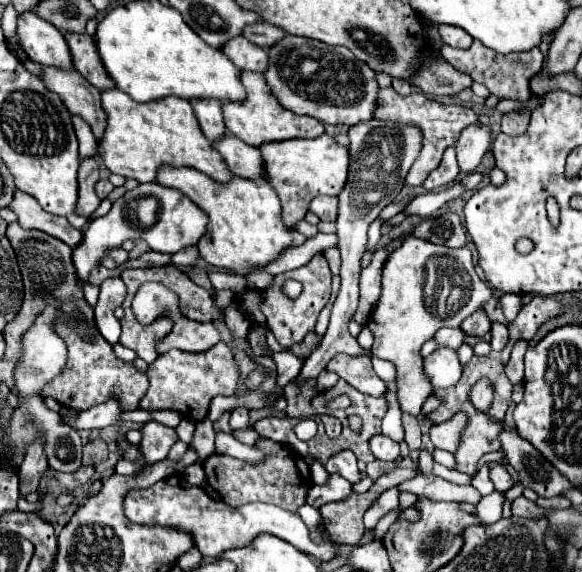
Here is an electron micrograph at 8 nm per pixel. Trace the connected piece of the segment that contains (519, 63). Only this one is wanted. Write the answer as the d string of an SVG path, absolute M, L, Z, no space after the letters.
M473 42L467 50L457 50L451 46L441 48L441 56L459 72L469 74L475 82L485 84L491 94L499 98L515 98L515 100L529 100L529 80L541 70L543 66L543 54L539 48L533 48L531 52L521 54L497 54L489 48L485 48L481 42Z

